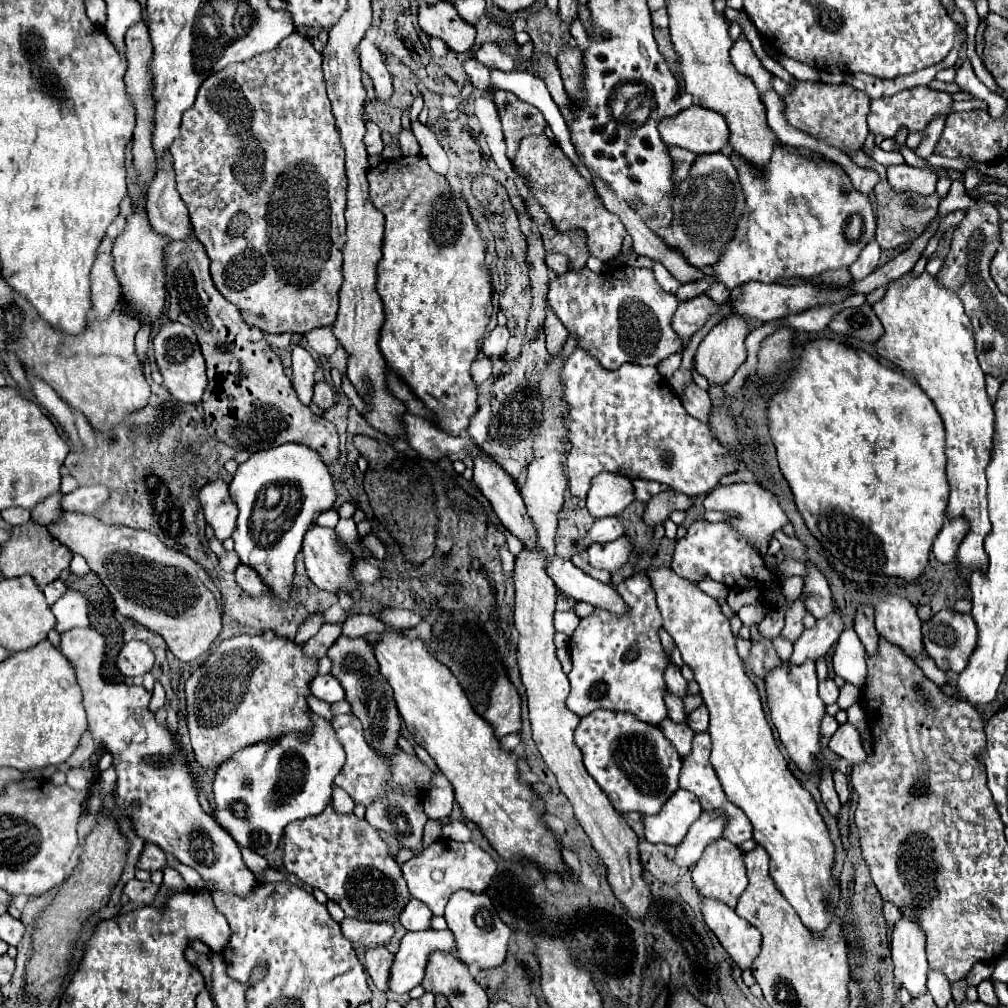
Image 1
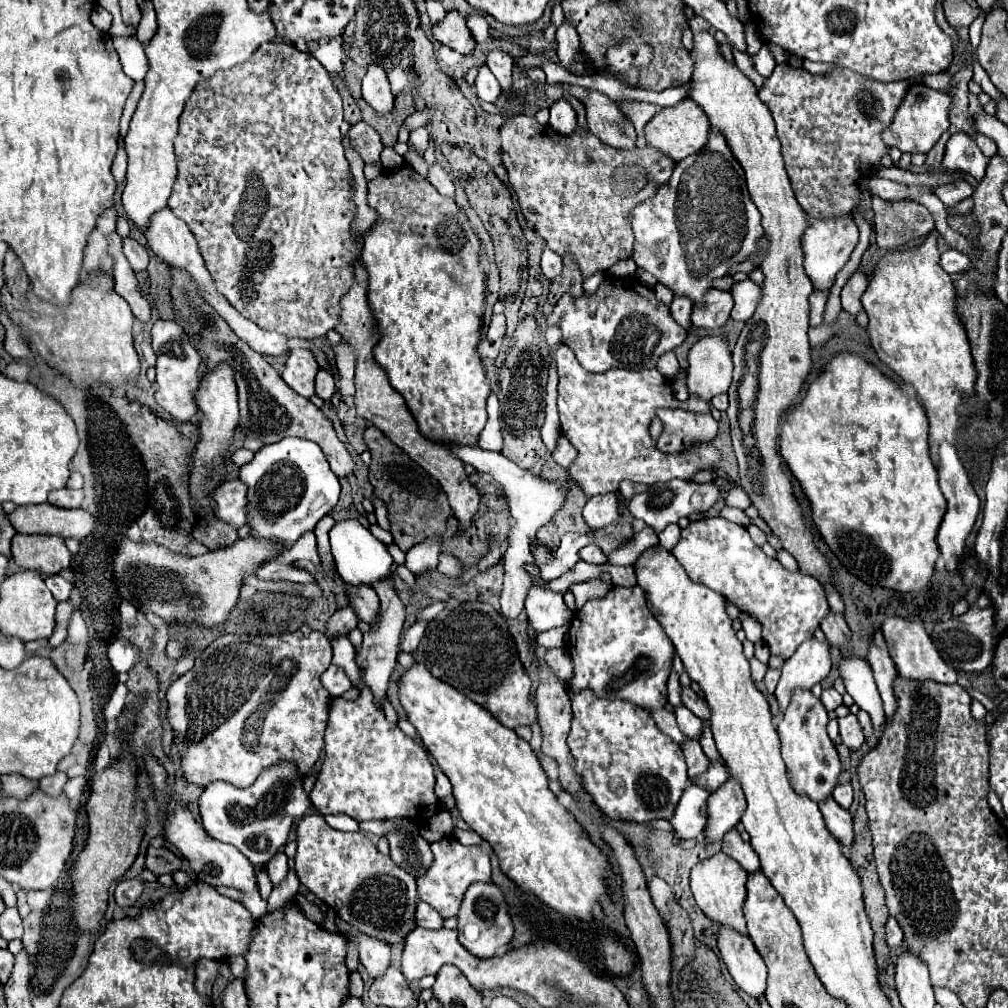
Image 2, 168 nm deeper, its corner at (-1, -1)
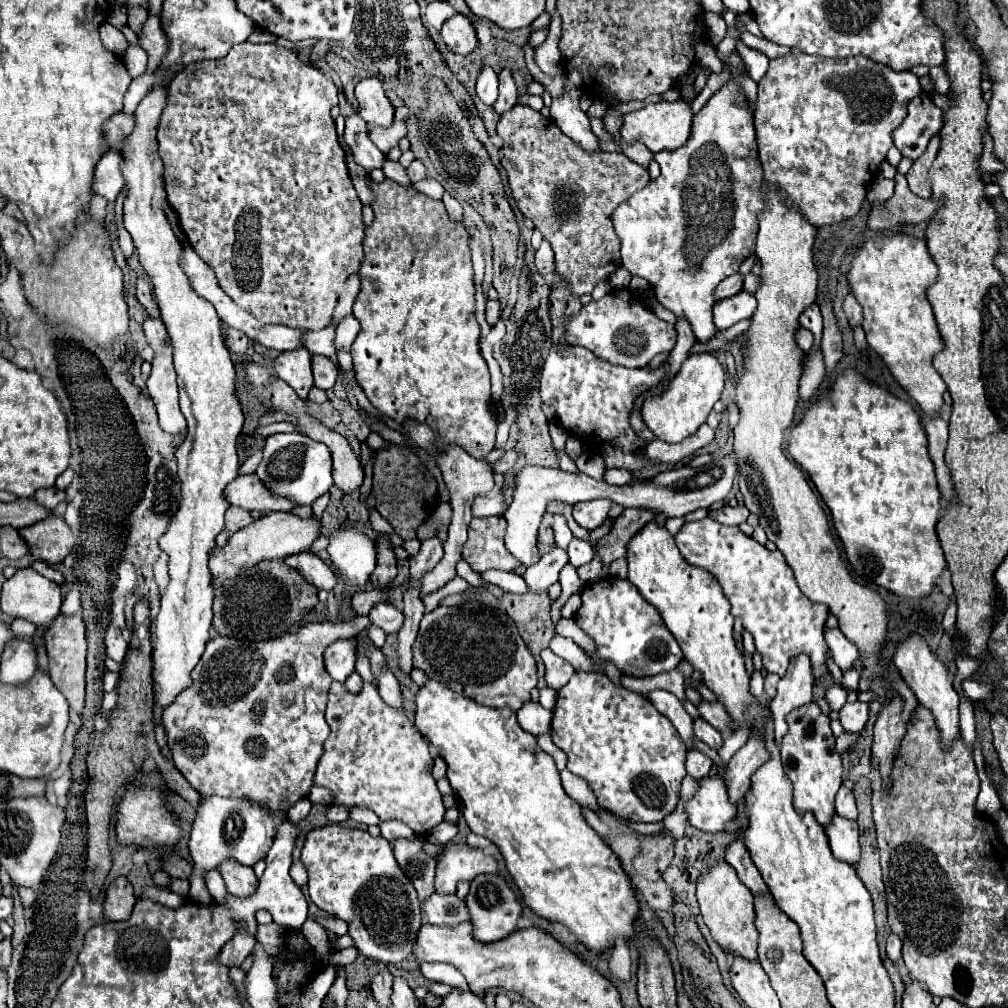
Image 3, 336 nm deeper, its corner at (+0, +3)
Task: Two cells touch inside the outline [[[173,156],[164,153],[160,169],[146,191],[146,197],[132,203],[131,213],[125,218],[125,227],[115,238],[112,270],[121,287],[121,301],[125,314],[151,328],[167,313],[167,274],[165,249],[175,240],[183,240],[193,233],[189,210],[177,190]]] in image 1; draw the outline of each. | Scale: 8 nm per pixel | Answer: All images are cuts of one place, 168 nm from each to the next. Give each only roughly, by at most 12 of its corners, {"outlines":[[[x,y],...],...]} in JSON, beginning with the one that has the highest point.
{"outlines":[[[164,153],[146,191],[157,234],[183,240],[193,233],[177,190],[173,156]],[[132,203],[112,270],[125,314],[151,328],[167,313],[165,249]]]}

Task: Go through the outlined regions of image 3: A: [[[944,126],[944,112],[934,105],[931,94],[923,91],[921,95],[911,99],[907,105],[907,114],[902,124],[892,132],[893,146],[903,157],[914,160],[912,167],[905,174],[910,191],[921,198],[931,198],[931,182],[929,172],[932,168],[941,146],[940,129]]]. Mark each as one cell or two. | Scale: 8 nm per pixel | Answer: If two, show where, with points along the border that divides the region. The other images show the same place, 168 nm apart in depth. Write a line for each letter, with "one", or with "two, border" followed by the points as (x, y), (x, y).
A: two, border (938, 134), (934, 134), (929, 139), (926, 148), (915, 160)

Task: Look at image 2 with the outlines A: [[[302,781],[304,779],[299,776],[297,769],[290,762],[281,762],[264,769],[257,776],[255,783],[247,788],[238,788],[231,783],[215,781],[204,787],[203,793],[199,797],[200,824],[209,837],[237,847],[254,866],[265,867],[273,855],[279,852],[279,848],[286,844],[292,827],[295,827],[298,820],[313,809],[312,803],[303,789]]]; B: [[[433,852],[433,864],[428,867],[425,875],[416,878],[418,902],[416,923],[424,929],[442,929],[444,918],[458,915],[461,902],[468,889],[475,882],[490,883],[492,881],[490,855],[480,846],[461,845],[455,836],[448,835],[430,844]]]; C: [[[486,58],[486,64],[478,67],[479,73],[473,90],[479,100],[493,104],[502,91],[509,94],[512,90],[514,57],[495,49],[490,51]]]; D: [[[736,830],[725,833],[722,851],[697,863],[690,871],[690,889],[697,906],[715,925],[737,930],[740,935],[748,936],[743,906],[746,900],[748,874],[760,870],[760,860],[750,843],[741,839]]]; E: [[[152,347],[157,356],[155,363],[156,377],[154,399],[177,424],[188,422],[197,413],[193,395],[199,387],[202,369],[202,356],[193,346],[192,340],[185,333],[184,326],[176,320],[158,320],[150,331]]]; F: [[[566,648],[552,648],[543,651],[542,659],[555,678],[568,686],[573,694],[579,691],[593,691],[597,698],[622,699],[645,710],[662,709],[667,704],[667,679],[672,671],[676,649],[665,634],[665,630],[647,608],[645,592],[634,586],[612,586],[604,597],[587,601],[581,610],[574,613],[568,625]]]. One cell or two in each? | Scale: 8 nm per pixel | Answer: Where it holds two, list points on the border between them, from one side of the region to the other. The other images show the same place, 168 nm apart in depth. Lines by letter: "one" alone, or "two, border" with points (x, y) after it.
A: one
B: two, border (419, 899), (428, 902), (443, 918)
C: two, border (486, 64), (494, 77), (502, 90)
D: two, border (722, 849), (735, 861), (747, 874)
E: one
F: two, border (566, 648), (573, 664), (572, 677), (569, 680), (568, 686)

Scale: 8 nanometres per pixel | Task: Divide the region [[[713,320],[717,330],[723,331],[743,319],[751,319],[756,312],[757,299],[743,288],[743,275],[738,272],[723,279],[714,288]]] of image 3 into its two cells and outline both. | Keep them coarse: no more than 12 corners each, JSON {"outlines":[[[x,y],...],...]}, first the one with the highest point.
{"outlines":[[[738,272],[723,279],[714,288],[715,301],[733,297],[743,289]],[[745,291],[715,301],[713,320],[723,331],[756,312],[757,299]]]}

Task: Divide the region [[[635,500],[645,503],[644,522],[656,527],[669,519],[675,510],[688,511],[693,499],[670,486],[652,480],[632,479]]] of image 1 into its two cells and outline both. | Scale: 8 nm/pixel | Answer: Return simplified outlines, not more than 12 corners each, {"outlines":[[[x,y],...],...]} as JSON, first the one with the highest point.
{"outlines":[[[632,479],[635,500],[648,503],[670,486],[652,480]],[[674,489],[645,503],[644,522],[656,527],[693,499]]]}

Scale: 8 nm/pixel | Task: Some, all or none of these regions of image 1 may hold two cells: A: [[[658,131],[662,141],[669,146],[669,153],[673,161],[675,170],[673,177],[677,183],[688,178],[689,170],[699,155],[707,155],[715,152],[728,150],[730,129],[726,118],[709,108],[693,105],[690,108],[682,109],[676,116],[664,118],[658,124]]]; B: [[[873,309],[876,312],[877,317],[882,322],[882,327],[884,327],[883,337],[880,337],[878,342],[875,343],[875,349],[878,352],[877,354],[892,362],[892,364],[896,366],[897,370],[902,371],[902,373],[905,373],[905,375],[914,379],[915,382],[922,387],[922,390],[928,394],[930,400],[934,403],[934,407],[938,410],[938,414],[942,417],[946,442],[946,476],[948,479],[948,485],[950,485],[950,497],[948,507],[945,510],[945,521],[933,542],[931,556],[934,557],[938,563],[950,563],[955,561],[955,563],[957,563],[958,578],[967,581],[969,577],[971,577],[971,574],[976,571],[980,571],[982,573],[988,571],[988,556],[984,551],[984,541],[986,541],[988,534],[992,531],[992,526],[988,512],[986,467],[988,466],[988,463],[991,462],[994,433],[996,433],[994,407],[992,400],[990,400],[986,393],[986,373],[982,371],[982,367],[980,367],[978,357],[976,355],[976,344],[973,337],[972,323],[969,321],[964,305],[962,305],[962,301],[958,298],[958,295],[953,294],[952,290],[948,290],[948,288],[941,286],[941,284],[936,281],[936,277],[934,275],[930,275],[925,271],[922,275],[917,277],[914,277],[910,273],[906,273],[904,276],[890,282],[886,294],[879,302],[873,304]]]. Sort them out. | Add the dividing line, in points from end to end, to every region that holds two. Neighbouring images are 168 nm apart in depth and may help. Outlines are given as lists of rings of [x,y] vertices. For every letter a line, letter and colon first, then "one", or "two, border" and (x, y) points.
A: two, border (669, 147), (683, 147), (698, 155)
B: two, border (945, 519), (961, 515), (968, 525), (967, 531), (957, 547), (955, 560)

